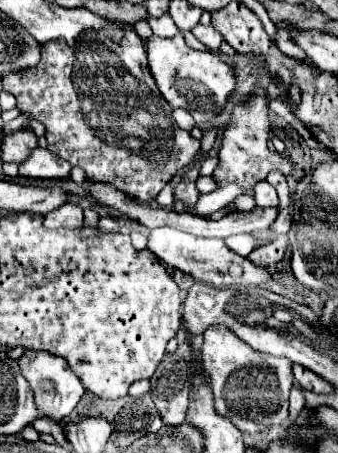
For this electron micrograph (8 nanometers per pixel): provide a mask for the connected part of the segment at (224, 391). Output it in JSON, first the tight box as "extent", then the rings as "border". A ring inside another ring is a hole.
{"extent":[202,325,294,435],"border":[[[212,325],[204,331],[202,361],[208,373],[216,411],[228,417],[246,435],[258,435],[272,427],[288,425],[288,395],[294,383],[292,363],[254,351],[224,325]]]}

